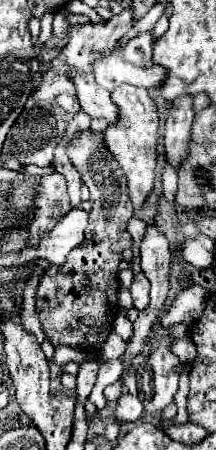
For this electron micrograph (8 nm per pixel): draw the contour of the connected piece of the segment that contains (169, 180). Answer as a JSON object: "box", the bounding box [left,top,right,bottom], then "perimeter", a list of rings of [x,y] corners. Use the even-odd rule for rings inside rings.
{"box":[162,165,178,205],"perimeter":[[[164,165],[164,173],[162,173],[162,185],[164,185],[164,197],[176,205],[176,187],[178,187],[178,175],[174,171],[170,171],[170,165]]]}

